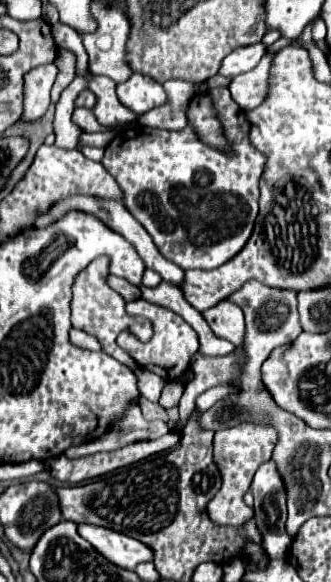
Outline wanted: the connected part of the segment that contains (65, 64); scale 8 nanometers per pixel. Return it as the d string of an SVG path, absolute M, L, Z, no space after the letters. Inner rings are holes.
M59 50L57 52L57 58L55 58L55 66L59 68L59 76L53 84L53 90L51 90L51 100L53 104L59 102L59 96L61 92L73 82L75 78L75 54L71 50Z

